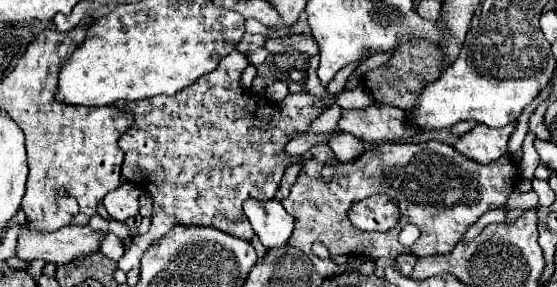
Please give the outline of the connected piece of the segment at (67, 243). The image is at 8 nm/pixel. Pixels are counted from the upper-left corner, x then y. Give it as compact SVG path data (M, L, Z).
M28 223L20 225L16 257L22 261L44 259L56 265L66 265L76 257L90 255L98 251L102 231L92 231L90 227L68 225L52 233L32 229Z

